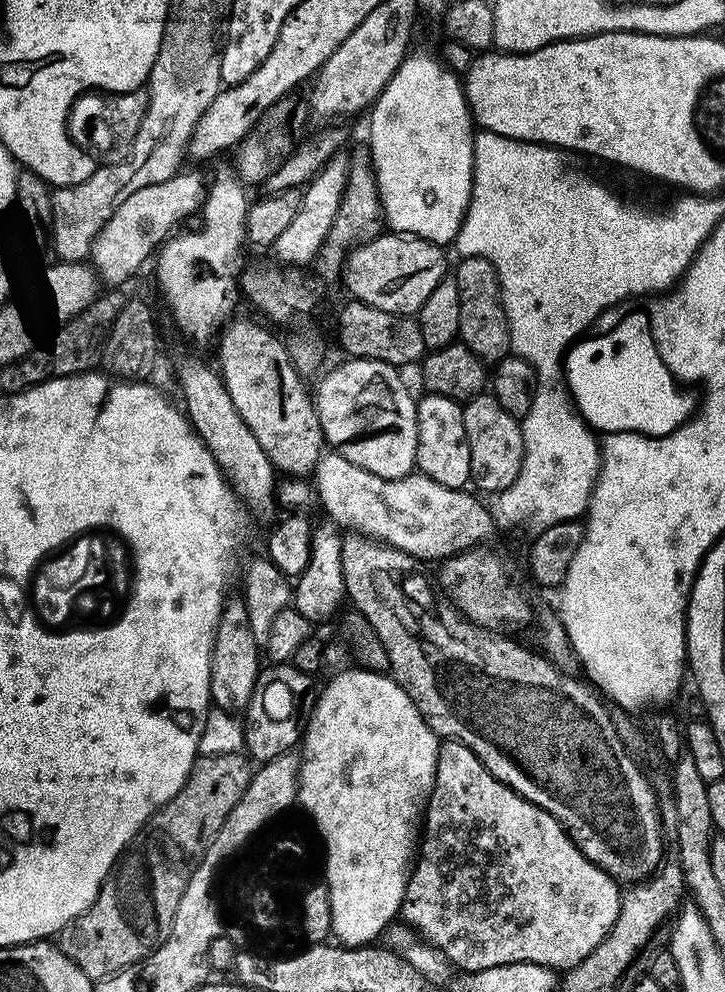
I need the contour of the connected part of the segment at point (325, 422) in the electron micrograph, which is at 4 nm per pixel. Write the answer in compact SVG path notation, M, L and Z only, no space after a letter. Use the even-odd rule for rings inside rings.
M348 358L345 361L328 373L325 371L319 377L320 385L314 388L323 439L334 446L334 451L346 458L346 462L362 466L362 470L370 470L370 474L378 474L378 478L400 480L413 475L418 446L414 396L408 393L393 365L381 360Z

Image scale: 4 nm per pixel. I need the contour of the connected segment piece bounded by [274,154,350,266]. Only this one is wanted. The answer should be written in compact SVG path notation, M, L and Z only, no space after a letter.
M337 154L329 158L317 175L308 181L303 189L302 206L298 206L298 214L294 214L294 222L290 222L290 226L286 226L286 230L274 245L274 253L276 252L277 256L275 259L281 265L311 265L315 261L316 256L320 253L321 246L324 245L326 234L334 222L338 206L344 197L344 187L348 184L349 171L349 157L344 154Z

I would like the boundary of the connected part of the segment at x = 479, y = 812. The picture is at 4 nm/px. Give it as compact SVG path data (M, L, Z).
M441 743L436 763L436 781L432 783L432 794L428 798L426 811L422 817L422 835L418 840L418 851L414 856L408 885L404 891L404 900L400 903L398 913L399 919L401 921L404 919L421 936L419 939L425 945L433 949L436 947L450 963L465 968L463 971L468 974L507 964L541 964L543 968L567 970L578 966L582 958L594 954L602 938L610 934L618 918L621 891L621 885L617 881L577 850L574 841L549 812L542 810L536 804L531 804L513 788L496 779L495 775L488 771L485 763L480 761L465 744Z

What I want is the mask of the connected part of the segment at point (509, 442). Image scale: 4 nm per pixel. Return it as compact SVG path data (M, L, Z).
M491 394L475 396L473 400L463 405L464 421L466 422L466 442L470 446L470 474L471 483L477 484L487 494L495 494L506 490L506 486L514 486L514 478L518 478L518 470L522 470L522 458L524 457L524 429L517 417L511 416L496 401Z

